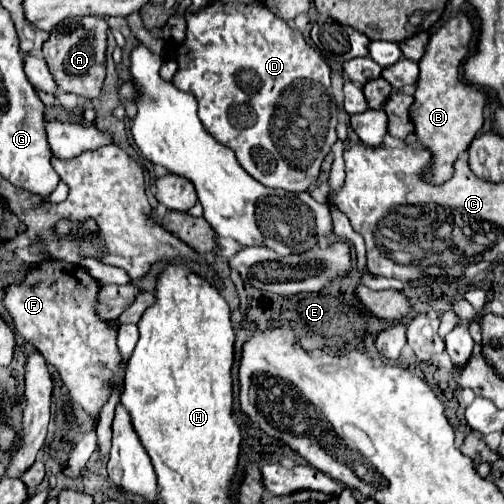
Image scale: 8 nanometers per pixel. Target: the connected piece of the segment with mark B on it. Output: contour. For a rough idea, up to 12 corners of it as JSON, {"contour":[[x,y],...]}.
{"contour":[[456,14],[430,36],[410,122],[442,184],[484,124],[486,94],[460,66],[472,30]]}

